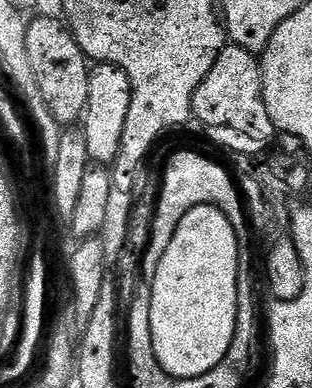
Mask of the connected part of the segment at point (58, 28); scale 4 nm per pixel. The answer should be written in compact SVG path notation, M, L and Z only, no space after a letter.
M51 16L35 21L32 19L27 25L25 50L29 54L29 66L33 66L35 71L43 101L49 106L55 121L60 126L78 125L87 111L91 68L71 29L62 19L54 20Z

